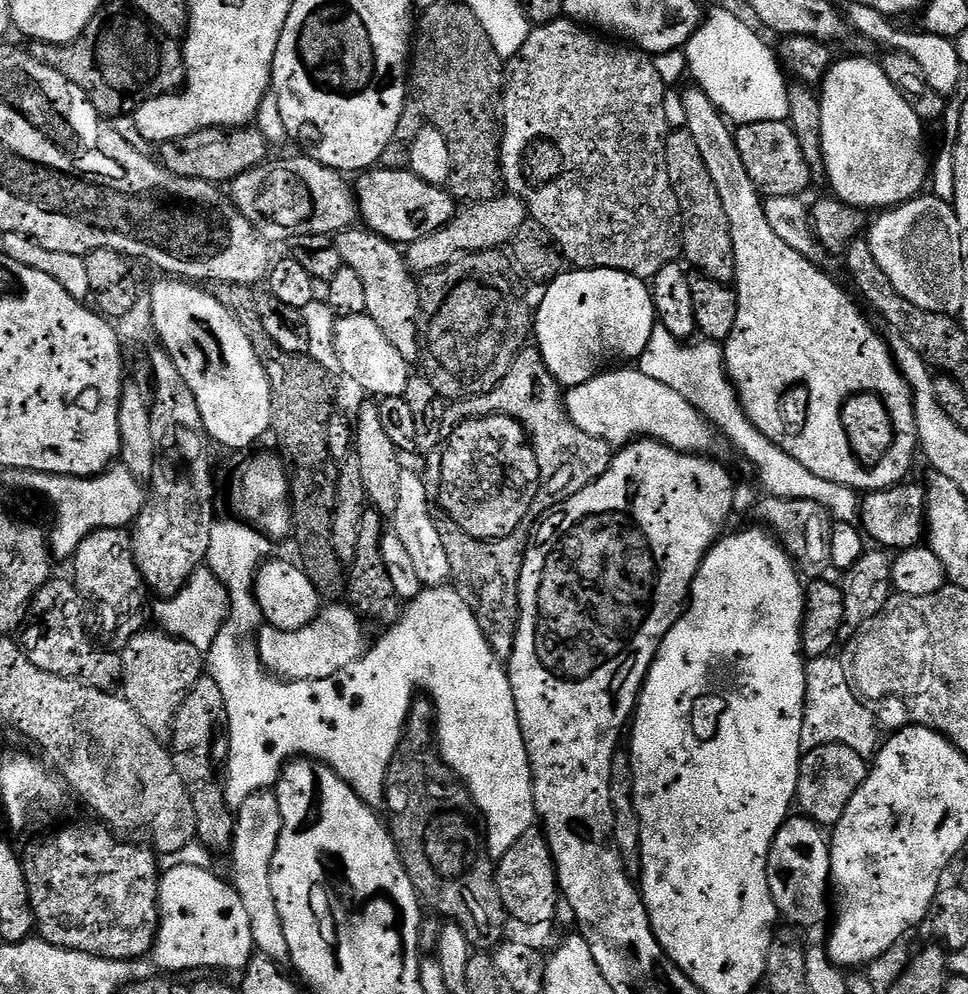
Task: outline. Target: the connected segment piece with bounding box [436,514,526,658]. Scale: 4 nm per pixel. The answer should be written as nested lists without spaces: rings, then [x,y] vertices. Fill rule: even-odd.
[[[445,514],[436,516],[436,525],[442,547],[446,549],[446,558],[450,558],[456,591],[478,618],[482,634],[486,634],[494,654],[507,658],[512,653],[520,621],[520,575],[526,551],[525,537],[523,540],[522,535],[515,534],[501,540],[475,540]]]

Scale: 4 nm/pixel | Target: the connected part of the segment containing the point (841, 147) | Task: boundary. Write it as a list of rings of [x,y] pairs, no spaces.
[[[840,60],[829,67],[828,72],[824,75],[822,81],[822,89],[819,93],[821,112],[822,112],[822,150],[825,156],[825,166],[828,171],[828,181],[830,188],[833,188],[835,199],[843,200],[846,204],[851,204],[853,208],[861,210],[869,210],[868,208],[876,208],[875,210],[887,210],[896,207],[897,204],[905,204],[907,200],[914,200],[917,196],[925,191],[926,185],[930,180],[930,156],[924,153],[924,128],[925,121],[918,118],[918,114],[914,114],[914,110],[910,110],[910,102],[906,102],[906,98],[902,98],[902,94],[898,94],[898,90],[894,90],[894,82],[890,82],[890,78],[886,78],[883,67],[879,63],[876,64],[872,60]]]

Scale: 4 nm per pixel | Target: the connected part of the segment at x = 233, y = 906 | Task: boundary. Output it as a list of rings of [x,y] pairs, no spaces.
[[[193,842],[166,858],[168,864],[176,865],[169,872],[167,869],[160,878],[160,929],[156,935],[156,945],[150,953],[161,973],[183,974],[200,968],[229,968],[239,973],[252,961],[254,945],[250,934],[250,918],[246,918],[242,898],[238,898],[231,883],[227,879],[219,880],[214,873],[204,869],[211,866],[212,856],[213,853],[203,844]]]

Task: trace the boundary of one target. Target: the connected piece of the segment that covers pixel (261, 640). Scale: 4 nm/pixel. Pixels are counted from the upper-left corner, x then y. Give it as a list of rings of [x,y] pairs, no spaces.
[[[332,602],[321,607],[320,612],[302,630],[278,630],[271,626],[259,629],[254,643],[260,661],[271,675],[285,680],[317,680],[338,674],[350,662],[362,658],[370,647],[364,637],[364,624],[359,612],[344,602]]]

